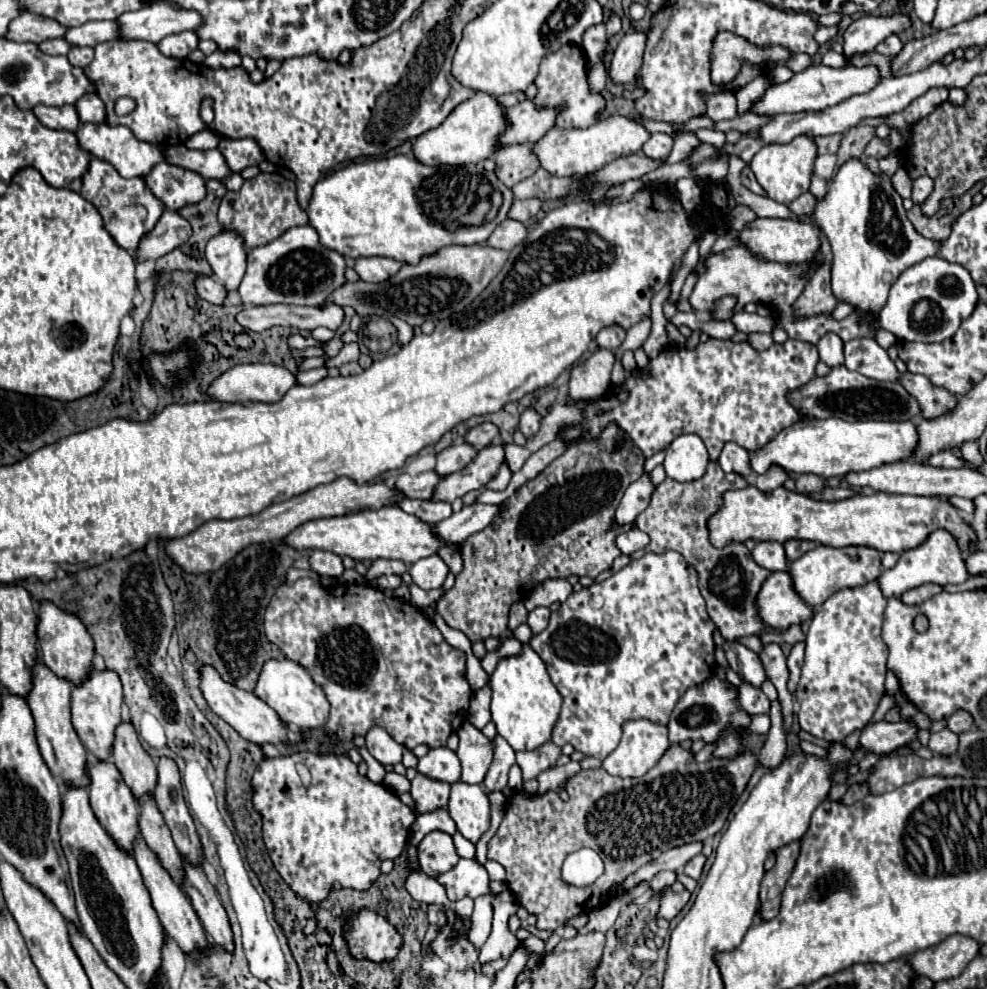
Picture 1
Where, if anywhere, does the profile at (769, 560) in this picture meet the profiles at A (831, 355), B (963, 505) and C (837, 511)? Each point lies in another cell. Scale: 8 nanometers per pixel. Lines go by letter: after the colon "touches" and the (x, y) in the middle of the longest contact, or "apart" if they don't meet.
A: apart
B: apart
C: touches (770, 540)

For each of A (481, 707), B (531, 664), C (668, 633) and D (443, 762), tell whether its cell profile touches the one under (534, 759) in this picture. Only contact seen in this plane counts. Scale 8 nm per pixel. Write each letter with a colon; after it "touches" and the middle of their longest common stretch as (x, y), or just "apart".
A: apart
B: touches (534, 748)
C: touches (555, 743)
D: apart

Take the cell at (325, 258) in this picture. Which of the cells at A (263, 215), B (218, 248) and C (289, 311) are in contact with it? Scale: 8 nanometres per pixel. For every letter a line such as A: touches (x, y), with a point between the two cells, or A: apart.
A: touches (278, 236)
B: touches (245, 271)
C: touches (285, 304)

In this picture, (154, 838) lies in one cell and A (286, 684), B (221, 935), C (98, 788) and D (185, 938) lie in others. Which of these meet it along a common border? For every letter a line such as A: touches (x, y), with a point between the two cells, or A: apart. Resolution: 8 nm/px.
A: apart
B: touches (183, 871)
C: touches (138, 817)
D: touches (158, 860)

